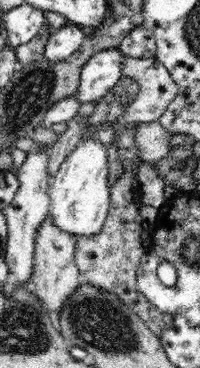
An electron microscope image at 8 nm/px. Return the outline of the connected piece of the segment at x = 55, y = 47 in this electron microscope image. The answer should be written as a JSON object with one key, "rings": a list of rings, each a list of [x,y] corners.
{"rings":[[[72,23],[52,32],[45,45],[44,60],[47,62],[64,61],[78,51],[86,34],[85,29]]]}

